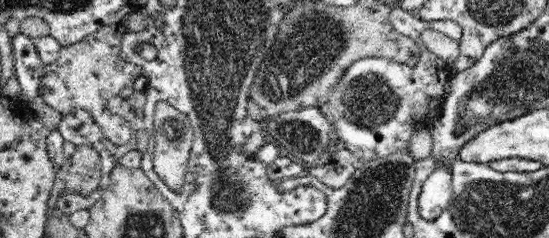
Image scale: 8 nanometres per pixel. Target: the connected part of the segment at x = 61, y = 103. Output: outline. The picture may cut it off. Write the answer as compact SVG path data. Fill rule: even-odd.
M123 22L110 23L75 44L62 46L57 60L44 65L39 90L45 104L61 114L71 114L77 108L89 112L104 137L117 145L127 144L135 131L123 117L109 111L107 102L113 97L129 98L135 80L144 76L143 67L121 59L121 38L126 32Z

